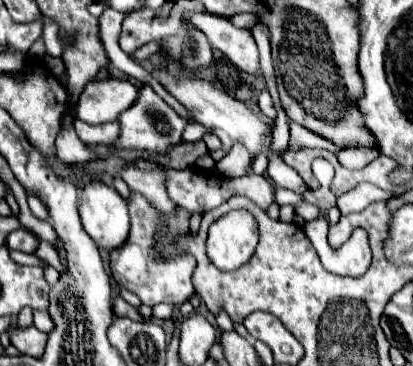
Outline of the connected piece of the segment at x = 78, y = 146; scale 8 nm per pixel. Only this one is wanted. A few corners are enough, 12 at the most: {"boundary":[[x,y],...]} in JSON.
{"boundary":[[71,120],[55,140],[57,158],[79,164],[97,158],[77,138]]}

